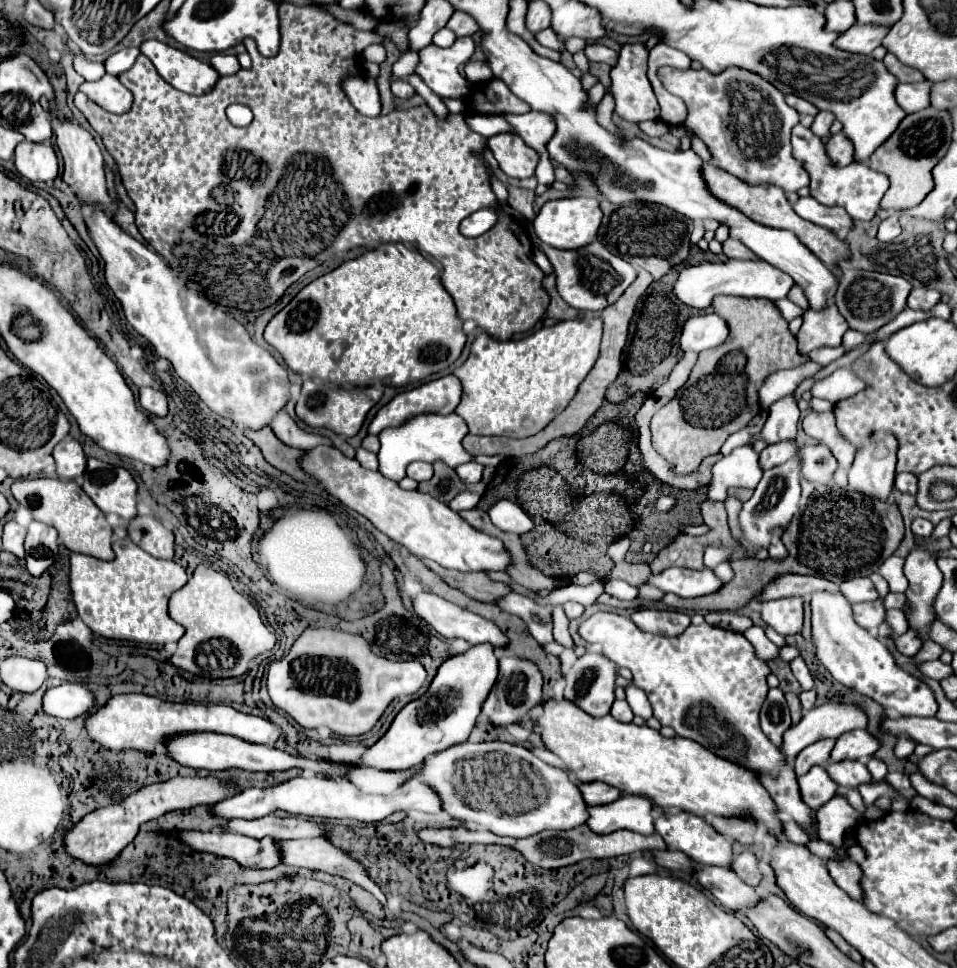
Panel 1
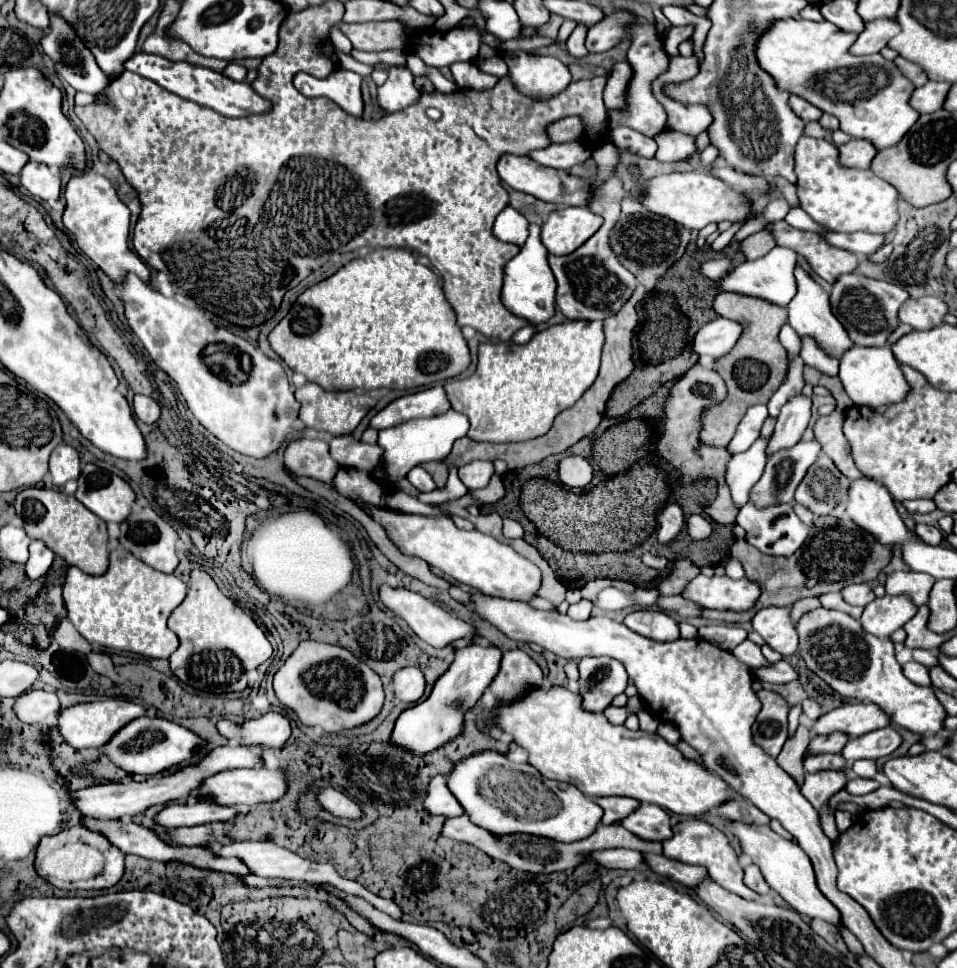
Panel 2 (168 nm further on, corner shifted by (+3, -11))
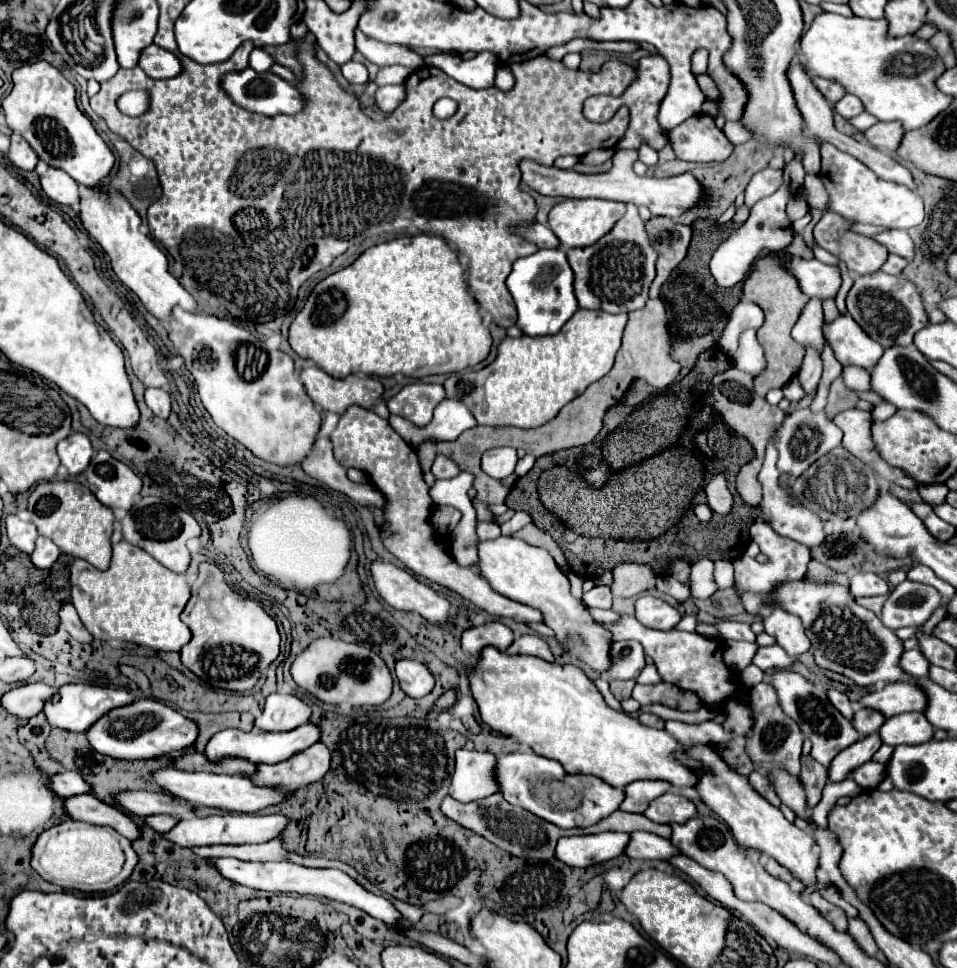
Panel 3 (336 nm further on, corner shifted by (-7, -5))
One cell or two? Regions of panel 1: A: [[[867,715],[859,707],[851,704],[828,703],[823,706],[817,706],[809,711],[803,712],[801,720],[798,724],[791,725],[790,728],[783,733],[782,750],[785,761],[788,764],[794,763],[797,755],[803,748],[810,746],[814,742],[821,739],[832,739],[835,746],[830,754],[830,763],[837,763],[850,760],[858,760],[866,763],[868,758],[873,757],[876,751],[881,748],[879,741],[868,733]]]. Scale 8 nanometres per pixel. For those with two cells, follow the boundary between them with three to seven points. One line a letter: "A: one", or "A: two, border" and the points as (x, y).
A: two, border (865, 729), (856, 728), (845, 731), (835, 739)

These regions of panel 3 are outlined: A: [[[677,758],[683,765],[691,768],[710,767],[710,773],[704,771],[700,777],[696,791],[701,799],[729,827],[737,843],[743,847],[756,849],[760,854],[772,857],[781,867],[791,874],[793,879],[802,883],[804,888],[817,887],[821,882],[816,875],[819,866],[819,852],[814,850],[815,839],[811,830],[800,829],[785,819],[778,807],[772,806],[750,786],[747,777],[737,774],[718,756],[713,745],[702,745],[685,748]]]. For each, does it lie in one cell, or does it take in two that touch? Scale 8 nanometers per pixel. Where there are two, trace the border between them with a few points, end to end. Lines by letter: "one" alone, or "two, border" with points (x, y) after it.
A: one

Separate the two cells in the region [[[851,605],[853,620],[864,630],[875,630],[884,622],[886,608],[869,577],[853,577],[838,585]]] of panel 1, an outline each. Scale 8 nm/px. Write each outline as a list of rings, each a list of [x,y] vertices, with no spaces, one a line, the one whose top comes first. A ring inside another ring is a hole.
[[[853,577],[838,585],[840,591],[847,598],[850,605],[854,603],[875,602],[879,599],[878,591],[869,577]]]
[[[882,599],[875,602],[854,603],[851,605],[853,620],[864,630],[875,630],[884,622],[886,608]]]

